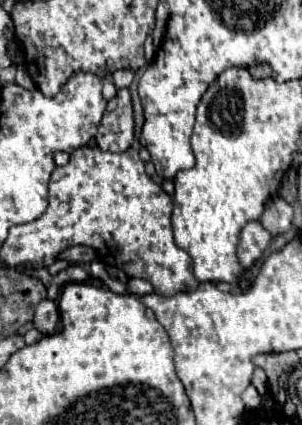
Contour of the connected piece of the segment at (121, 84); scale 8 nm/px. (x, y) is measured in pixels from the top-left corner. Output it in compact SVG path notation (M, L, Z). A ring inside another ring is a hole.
M117 70L113 74L113 84L117 88L129 88L131 82L133 82L133 72L131 70Z

